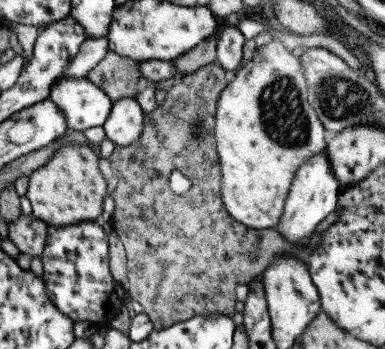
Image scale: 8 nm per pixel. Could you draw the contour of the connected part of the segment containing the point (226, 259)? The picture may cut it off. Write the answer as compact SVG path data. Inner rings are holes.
M217 61L180 76L166 92L165 100L151 112L145 113L145 126L139 138L130 145L116 145L109 160L118 185L112 193L115 212L111 220L127 257L128 292L132 300L143 307L151 319L155 332L172 324L189 320L197 315L219 314L232 317L235 311L235 288L249 285L253 278L274 262L276 255L289 254L307 263L311 252L319 244L321 235L315 233L307 240L306 247L287 244L277 229L248 229L235 221L221 196L221 167L214 135L216 104L221 91L229 82L228 72ZM173 170L180 170L191 182L191 189L177 196L169 190L167 178Z

